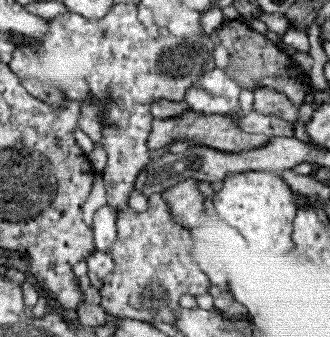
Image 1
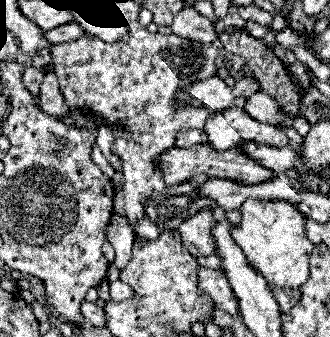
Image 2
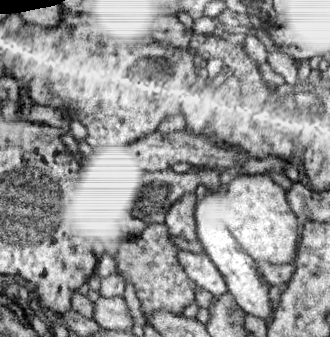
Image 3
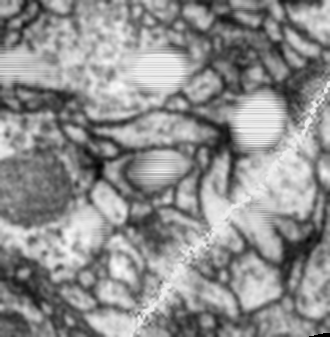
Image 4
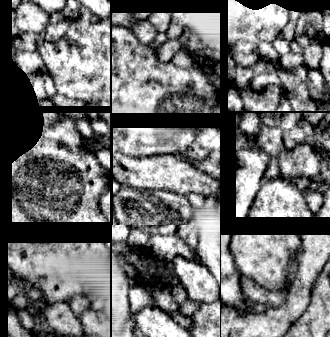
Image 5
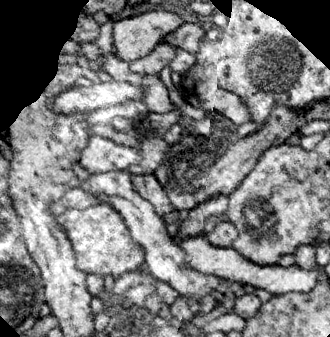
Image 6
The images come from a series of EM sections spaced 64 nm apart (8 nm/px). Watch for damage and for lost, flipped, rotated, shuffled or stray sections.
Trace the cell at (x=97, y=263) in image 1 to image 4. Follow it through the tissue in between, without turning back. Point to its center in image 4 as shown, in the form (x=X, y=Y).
(x=121, y=268)

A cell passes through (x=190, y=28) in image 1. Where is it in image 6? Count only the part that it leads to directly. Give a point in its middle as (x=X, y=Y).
(x=246, y=306)

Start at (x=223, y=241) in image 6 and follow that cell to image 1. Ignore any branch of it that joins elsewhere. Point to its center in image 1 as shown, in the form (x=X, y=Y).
(x=216, y=94)

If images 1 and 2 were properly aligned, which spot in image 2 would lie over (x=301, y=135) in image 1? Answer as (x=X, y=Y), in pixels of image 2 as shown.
(x=300, y=140)

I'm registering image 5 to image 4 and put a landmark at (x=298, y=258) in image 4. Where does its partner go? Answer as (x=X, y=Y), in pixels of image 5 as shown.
(x=272, y=329)

